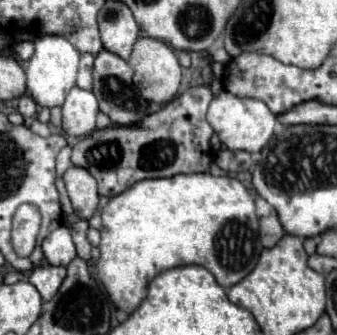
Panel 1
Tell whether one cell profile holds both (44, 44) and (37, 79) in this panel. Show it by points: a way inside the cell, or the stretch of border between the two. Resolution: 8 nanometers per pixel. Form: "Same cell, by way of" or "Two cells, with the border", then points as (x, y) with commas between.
Same cell, by way of (36, 66)

